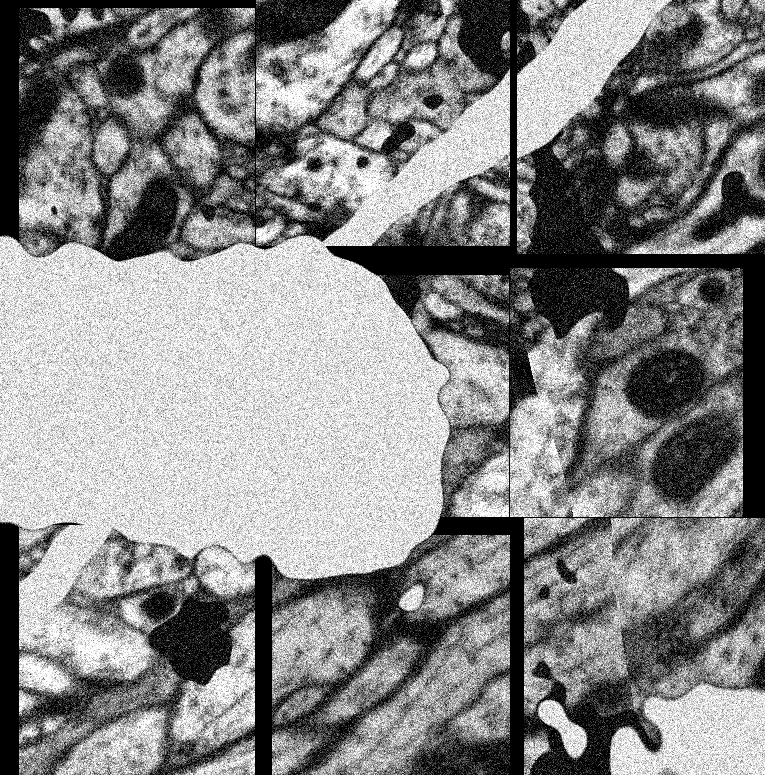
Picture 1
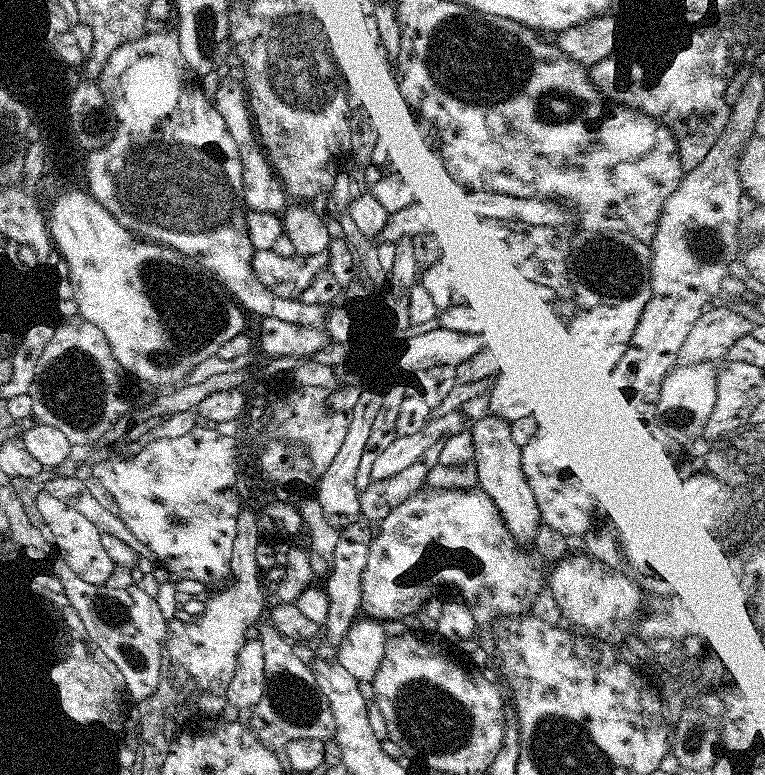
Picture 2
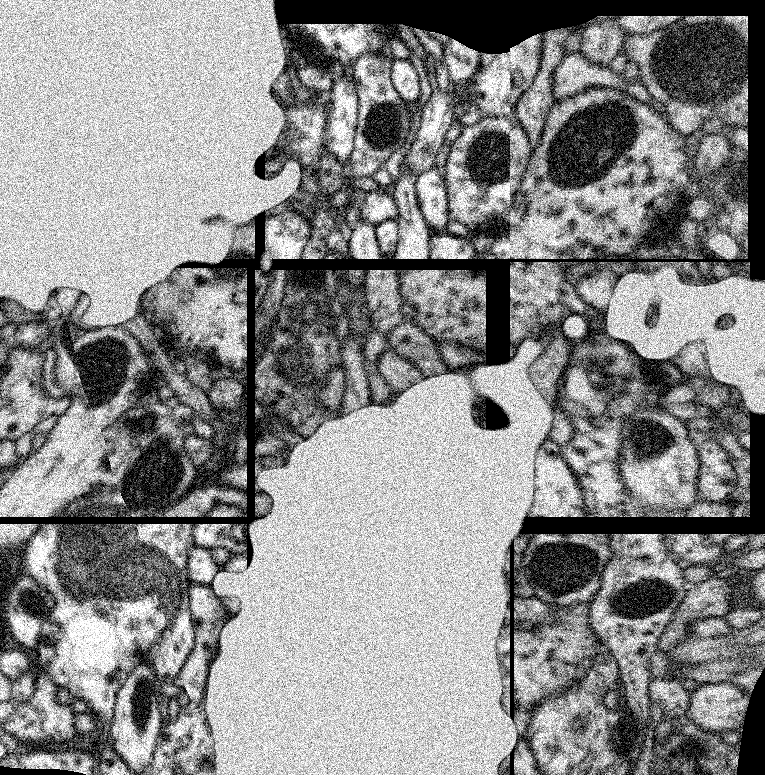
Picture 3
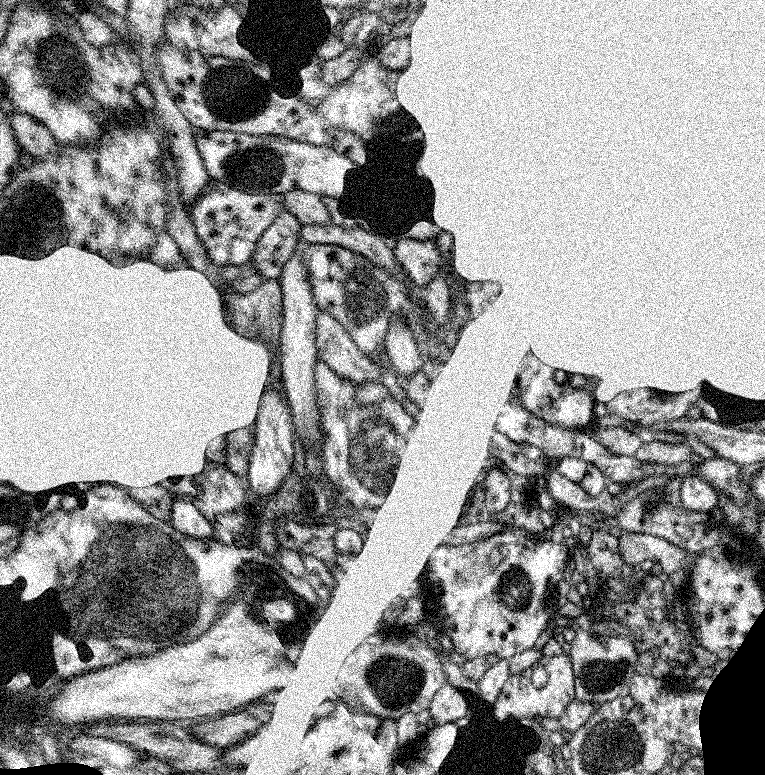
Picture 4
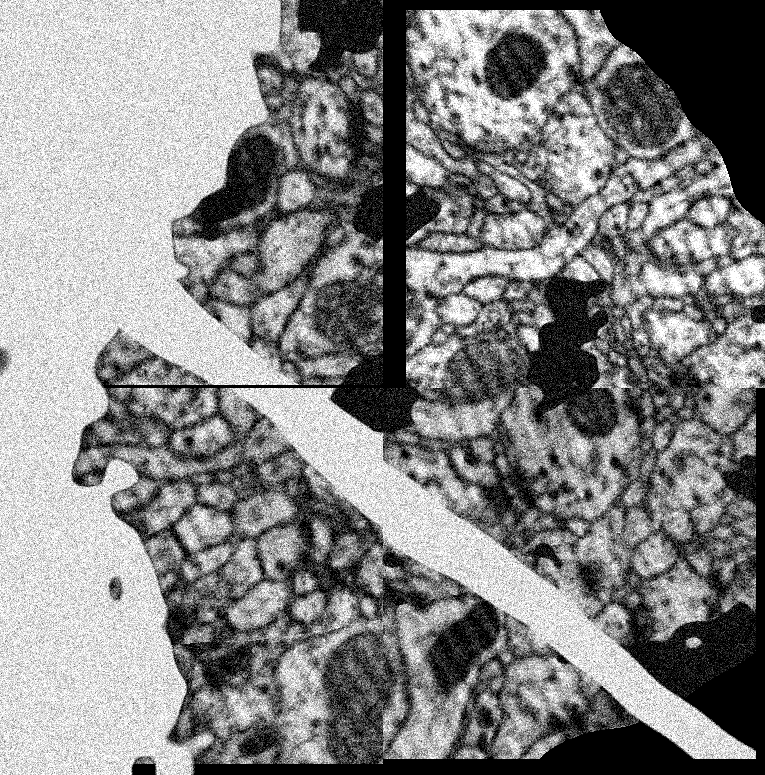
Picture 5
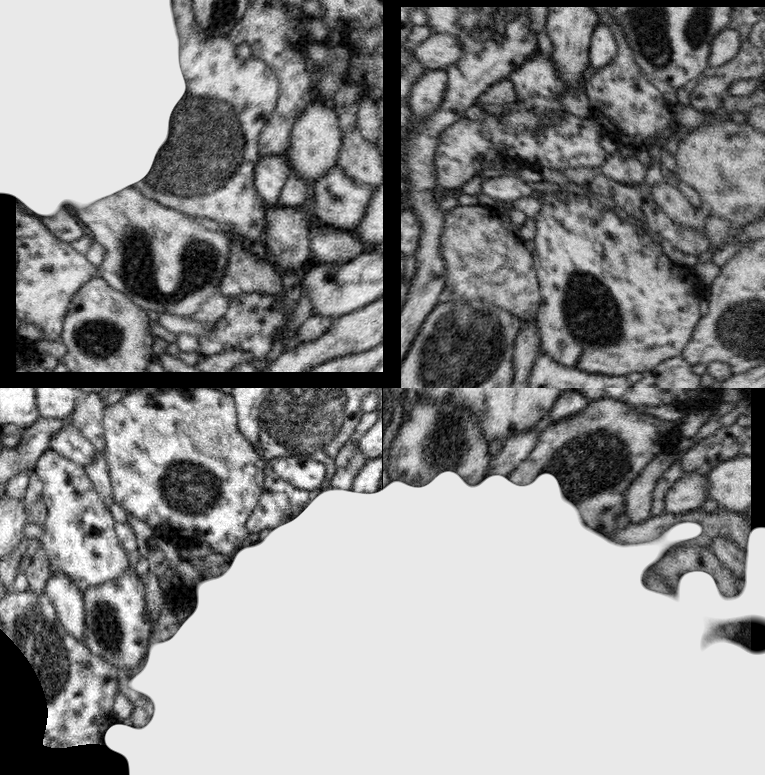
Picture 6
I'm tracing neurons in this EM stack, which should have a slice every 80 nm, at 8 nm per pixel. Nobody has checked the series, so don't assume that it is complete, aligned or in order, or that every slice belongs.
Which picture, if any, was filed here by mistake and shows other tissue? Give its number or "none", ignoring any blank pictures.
1

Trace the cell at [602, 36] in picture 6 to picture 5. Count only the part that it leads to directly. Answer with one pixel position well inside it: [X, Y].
[296, 190]

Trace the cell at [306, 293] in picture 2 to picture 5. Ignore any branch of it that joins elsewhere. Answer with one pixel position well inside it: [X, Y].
[282, 547]

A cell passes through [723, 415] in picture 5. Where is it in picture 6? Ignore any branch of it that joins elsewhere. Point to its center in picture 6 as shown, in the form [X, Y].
[116, 624]

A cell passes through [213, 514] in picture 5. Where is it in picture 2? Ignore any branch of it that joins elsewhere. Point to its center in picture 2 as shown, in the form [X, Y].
[368, 216]

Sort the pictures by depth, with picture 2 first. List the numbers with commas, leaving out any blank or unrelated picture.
2, 3, 4, 6, 5

